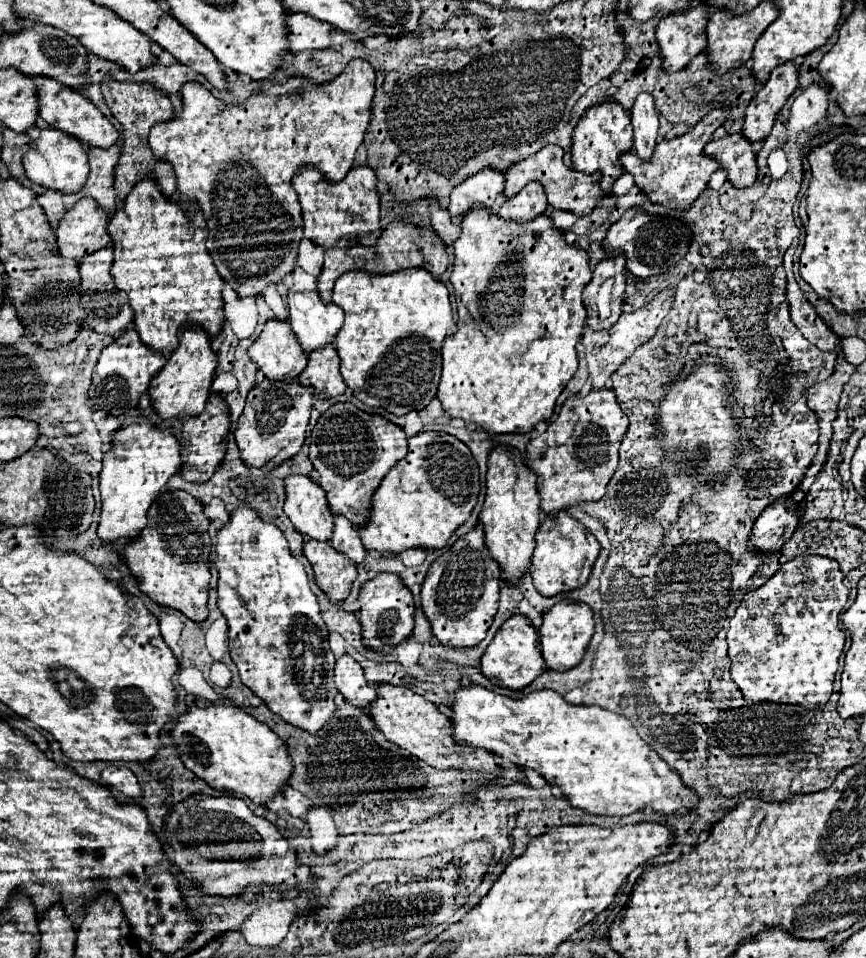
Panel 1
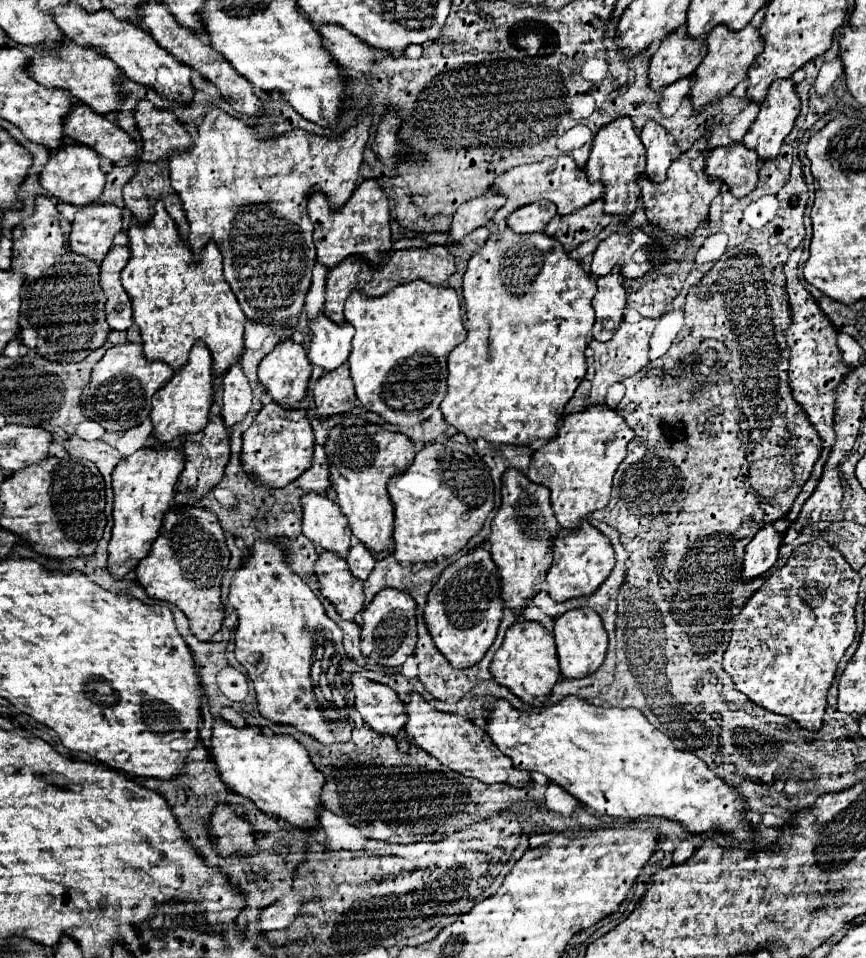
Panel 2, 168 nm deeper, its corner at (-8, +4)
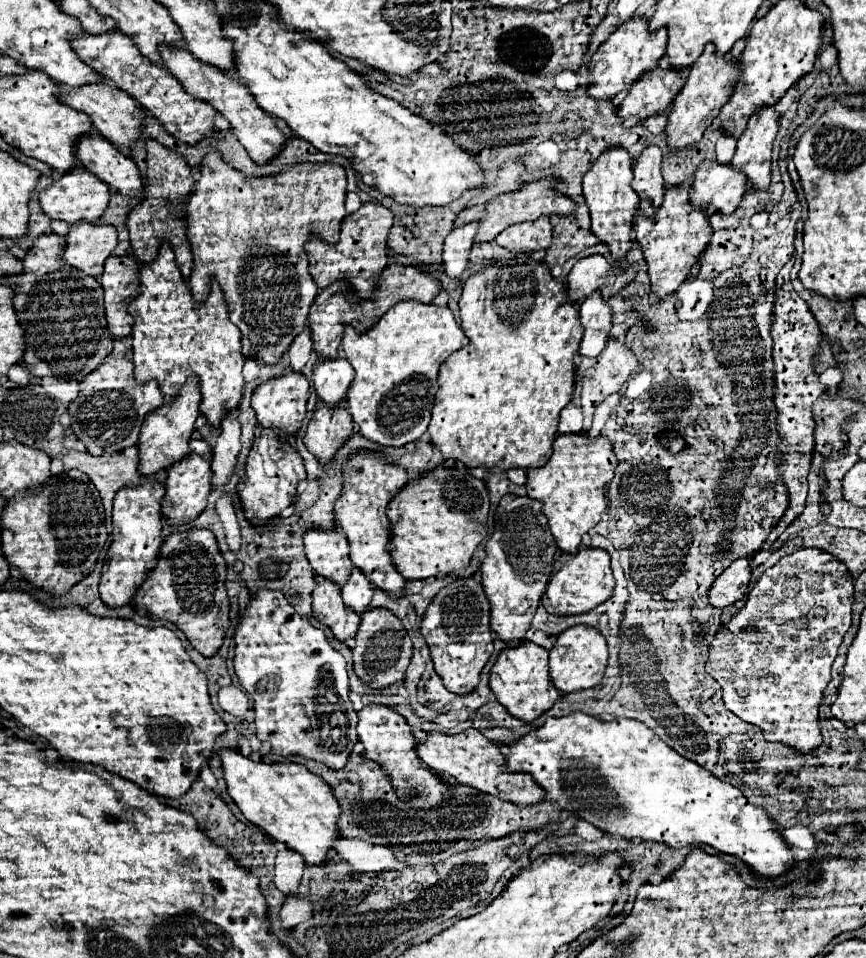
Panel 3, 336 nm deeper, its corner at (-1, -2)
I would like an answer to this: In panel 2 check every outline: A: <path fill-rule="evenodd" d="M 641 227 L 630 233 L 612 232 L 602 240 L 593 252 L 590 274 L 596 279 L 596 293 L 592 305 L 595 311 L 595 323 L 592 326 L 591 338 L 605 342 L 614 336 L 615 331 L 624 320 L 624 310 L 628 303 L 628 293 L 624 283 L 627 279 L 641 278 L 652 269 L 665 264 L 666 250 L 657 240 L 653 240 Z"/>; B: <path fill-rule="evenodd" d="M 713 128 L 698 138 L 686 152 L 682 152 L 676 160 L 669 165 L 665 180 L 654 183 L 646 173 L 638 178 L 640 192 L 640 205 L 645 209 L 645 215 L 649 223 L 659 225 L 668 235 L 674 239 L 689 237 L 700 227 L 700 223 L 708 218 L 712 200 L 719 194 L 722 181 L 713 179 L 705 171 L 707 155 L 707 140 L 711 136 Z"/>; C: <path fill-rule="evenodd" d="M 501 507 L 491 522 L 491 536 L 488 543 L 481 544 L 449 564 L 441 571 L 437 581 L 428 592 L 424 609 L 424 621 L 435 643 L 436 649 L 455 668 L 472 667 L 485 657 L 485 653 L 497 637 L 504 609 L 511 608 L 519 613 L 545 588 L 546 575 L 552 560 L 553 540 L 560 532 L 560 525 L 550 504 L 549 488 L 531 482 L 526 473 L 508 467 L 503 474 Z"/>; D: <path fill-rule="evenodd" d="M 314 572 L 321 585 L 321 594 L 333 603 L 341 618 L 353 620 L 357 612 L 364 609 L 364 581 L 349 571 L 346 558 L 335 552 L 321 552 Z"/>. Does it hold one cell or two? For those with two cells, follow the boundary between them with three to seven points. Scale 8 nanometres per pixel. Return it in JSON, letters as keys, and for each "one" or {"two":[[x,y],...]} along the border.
{"A":{"two":[[595,278],[608,273],[617,266],[625,281]]},"B":"one","C":{"two":[[488,543],[490,557],[495,564],[501,582],[500,596],[506,607]]},"D":"one"}

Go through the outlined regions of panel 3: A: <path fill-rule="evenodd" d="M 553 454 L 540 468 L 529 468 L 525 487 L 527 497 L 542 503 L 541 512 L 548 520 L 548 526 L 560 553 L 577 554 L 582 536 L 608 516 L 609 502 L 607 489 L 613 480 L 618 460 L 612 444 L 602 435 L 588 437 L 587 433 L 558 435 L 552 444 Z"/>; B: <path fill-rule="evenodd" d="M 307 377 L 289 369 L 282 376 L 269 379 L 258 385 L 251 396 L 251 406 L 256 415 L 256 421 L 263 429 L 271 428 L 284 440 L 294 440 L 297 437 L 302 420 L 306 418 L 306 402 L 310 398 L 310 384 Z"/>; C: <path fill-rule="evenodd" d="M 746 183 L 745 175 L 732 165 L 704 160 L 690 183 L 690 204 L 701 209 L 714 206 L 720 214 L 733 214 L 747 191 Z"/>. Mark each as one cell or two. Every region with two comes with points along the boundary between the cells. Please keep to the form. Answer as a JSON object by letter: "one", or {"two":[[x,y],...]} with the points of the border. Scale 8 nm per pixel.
{"A":"one","B":"one","C":"one"}

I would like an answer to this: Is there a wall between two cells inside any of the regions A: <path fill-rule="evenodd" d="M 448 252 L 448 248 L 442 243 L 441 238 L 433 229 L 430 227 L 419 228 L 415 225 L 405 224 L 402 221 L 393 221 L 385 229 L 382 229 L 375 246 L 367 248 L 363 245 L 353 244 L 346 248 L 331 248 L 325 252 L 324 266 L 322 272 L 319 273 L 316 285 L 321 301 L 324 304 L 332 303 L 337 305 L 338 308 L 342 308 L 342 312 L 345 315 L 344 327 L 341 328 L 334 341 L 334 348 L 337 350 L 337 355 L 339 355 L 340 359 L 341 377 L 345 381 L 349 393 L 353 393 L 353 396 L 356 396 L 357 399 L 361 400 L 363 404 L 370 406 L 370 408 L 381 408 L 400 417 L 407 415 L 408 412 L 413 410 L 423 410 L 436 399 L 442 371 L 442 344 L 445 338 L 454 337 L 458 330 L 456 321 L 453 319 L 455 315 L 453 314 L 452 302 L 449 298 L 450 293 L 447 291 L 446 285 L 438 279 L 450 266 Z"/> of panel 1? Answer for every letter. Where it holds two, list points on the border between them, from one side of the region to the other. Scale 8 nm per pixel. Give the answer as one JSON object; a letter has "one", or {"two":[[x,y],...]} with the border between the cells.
{"A":{"two":[[437,279],[422,267],[407,267],[390,274],[349,270],[334,283],[332,302]]}}

